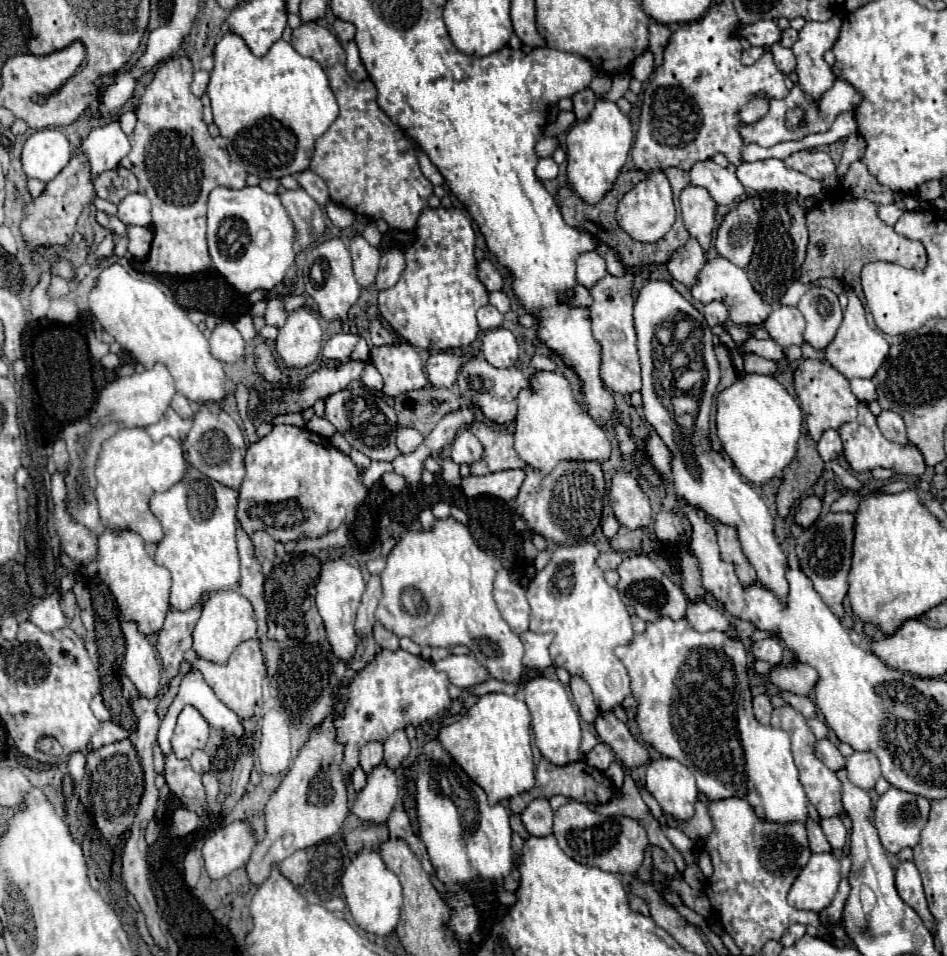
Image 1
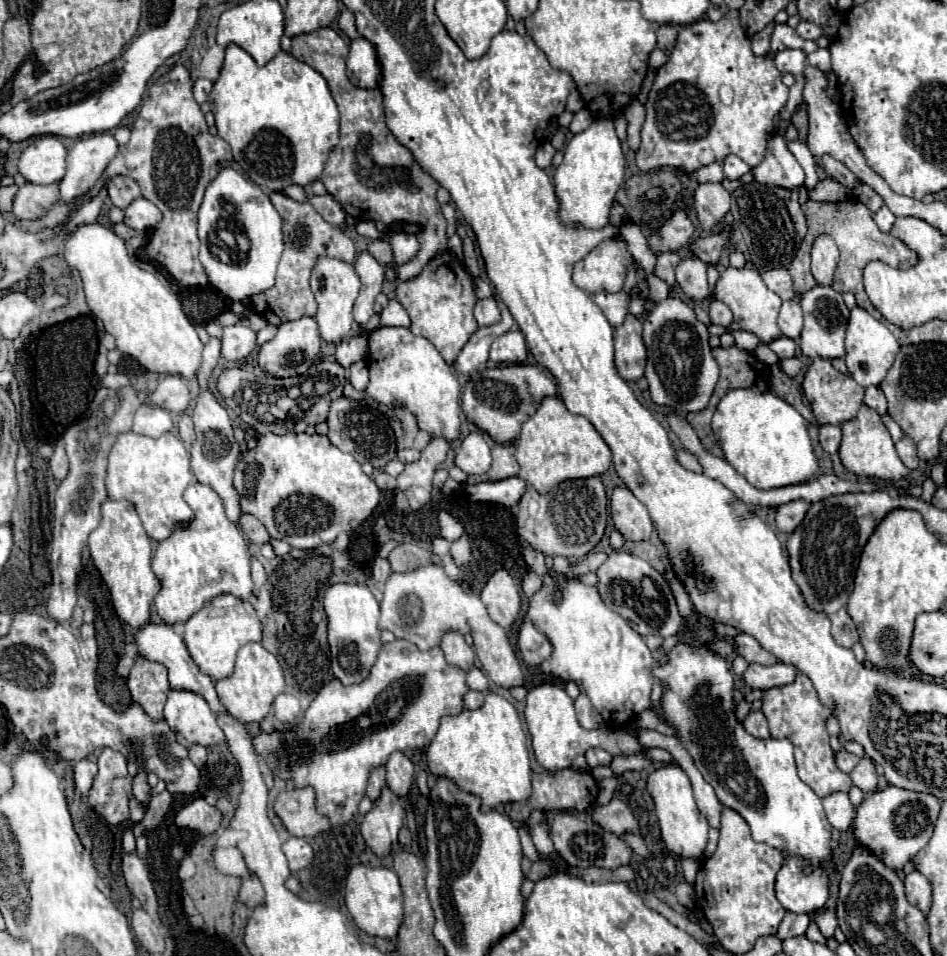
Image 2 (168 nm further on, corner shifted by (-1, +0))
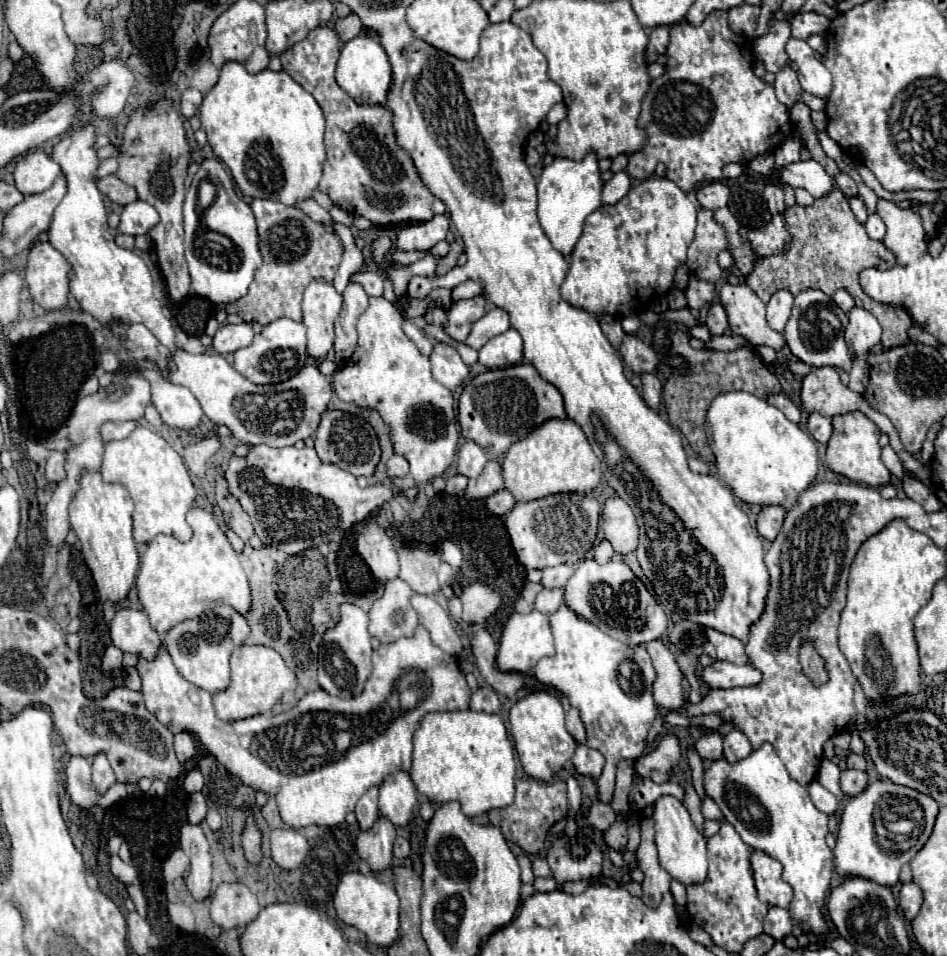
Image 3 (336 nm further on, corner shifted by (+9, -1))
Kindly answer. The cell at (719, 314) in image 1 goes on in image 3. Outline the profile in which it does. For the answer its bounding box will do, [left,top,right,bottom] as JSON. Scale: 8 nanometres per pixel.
[706,301,728,335]

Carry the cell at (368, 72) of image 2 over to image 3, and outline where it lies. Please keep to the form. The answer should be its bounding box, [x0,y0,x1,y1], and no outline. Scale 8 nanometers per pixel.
[336,35,392,105]

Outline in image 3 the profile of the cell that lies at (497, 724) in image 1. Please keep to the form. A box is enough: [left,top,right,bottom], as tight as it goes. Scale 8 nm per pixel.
[410,711,516,817]

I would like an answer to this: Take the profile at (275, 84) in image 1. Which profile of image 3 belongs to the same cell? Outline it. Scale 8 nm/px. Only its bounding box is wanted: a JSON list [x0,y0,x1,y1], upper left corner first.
[200,61,326,207]

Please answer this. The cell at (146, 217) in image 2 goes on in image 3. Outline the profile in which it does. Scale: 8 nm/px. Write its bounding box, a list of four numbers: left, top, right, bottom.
[118,201,160,235]

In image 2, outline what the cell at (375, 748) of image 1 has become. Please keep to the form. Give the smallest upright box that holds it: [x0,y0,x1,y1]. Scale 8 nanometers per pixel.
[366,766,386,800]

